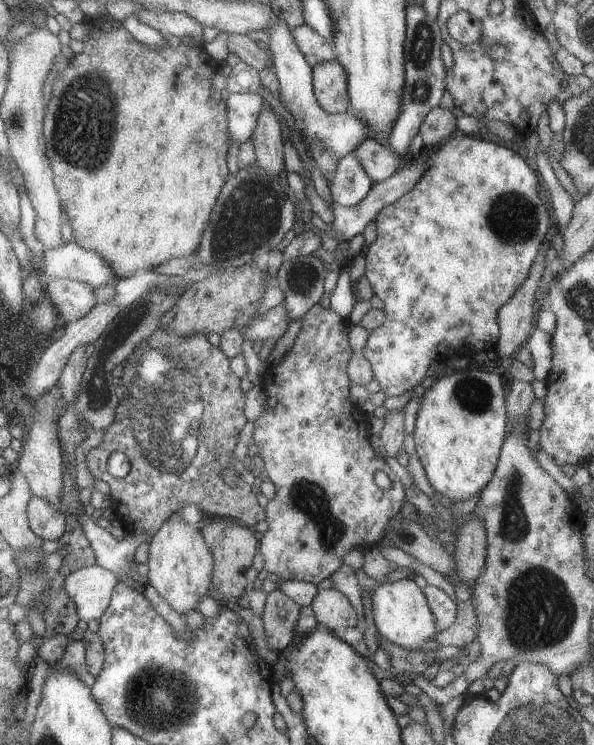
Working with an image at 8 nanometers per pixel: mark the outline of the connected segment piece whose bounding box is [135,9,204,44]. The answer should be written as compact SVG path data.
M142 9L135 10L135 16L141 24L147 24L161 34L178 36L180 39L193 38L197 44L204 44L201 24L185 12L155 13Z

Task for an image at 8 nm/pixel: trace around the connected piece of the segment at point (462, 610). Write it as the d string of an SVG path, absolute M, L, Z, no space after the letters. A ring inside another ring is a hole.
M470 600L457 601L456 614L455 621L433 638L437 646L463 649L477 637L478 623Z

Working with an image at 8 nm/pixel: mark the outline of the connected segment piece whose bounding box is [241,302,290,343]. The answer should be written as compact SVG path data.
M283 302L275 308L267 310L261 316L252 320L250 326L241 332L243 339L263 343L266 340L277 341L281 338L290 319L283 306Z

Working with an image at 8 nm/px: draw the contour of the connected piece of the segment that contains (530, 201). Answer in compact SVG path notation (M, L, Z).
M453 136L441 147L430 151L429 161L432 164L425 170L421 179L404 196L401 196L395 203L385 206L373 220L374 230L377 238L365 248L365 278L371 285L372 294L383 301L384 320L378 328L370 332L365 347L362 349L362 356L370 365L374 380L378 388L386 397L399 396L404 392L411 391L415 386L420 385L425 377L425 372L432 363L437 362L445 367L445 362L452 357L473 358L473 355L481 351L496 351L500 331L498 330L497 316L500 309L514 296L514 293L528 280L528 271L542 244L543 238L549 230L549 216L543 207L543 200L539 198L539 176L537 168L533 167L528 160L515 154L511 148L499 146L495 142L487 142L481 138L471 136Z

